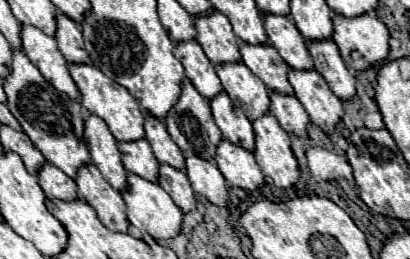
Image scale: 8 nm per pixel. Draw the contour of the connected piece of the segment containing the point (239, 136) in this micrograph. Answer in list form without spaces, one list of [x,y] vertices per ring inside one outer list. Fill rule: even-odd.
[[[226,93],[216,95],[212,101],[212,115],[222,131],[222,137],[246,151],[254,151],[254,131],[248,117],[238,111]]]

